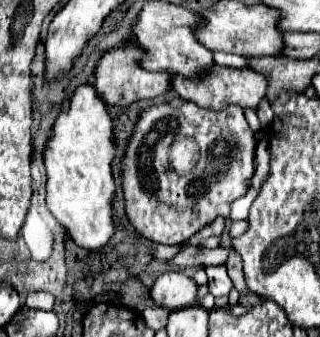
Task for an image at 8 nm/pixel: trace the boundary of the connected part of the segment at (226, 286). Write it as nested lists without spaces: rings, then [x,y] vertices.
[[[220,264],[220,266],[204,266],[204,270],[206,270],[206,276],[208,276],[208,290],[216,298],[224,296],[224,294],[230,294],[232,280],[230,280],[224,264]]]

